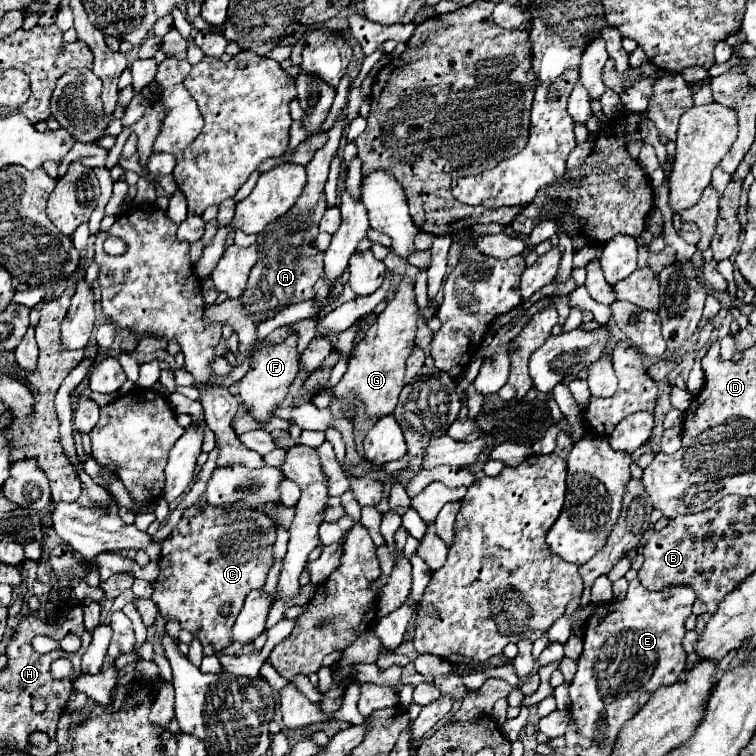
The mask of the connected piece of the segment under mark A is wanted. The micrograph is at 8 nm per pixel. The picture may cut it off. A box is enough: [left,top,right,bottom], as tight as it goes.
[242,113,344,323]

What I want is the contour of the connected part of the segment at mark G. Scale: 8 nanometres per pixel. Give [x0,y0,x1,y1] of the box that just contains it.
[334,277,418,417]

